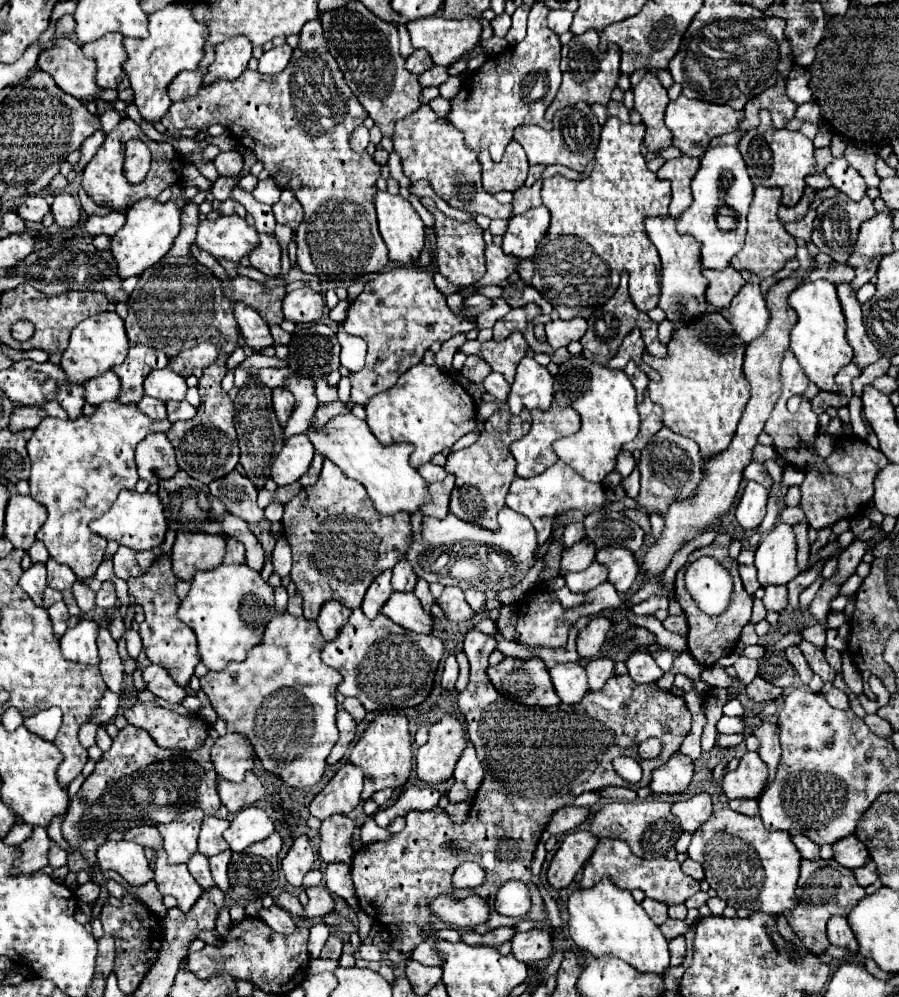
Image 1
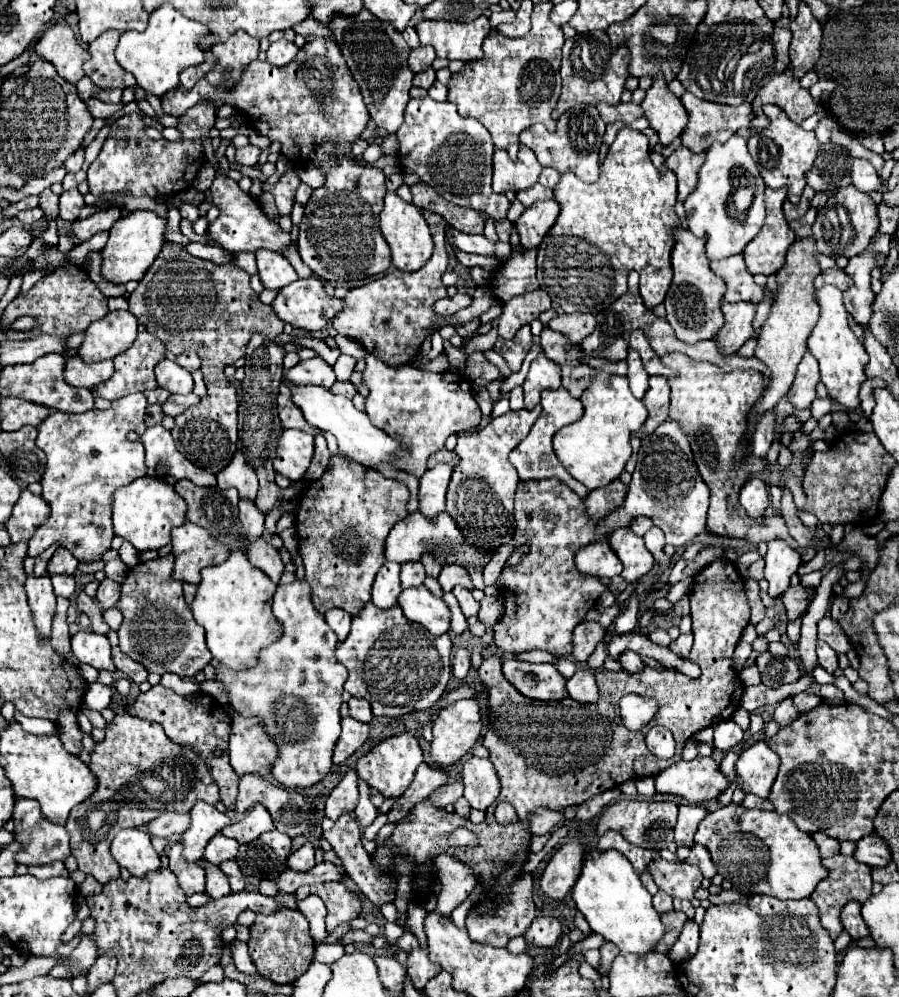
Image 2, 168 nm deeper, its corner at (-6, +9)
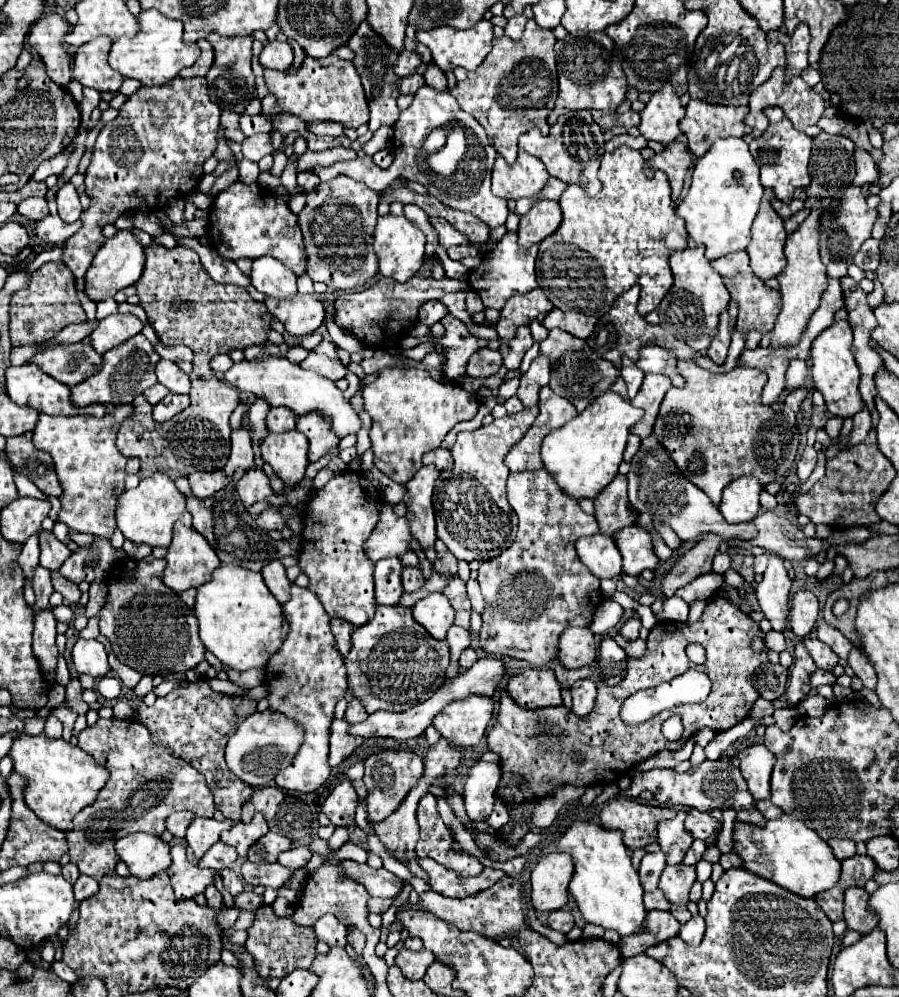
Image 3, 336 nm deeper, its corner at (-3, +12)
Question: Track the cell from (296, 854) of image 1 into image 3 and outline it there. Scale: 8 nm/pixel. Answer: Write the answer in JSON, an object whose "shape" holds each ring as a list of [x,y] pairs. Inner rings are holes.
{"shape":[[[299,846],[299,848],[291,848],[287,852],[281,852],[277,862],[285,868],[291,868],[291,870],[297,870],[297,868],[303,868],[307,862],[311,860],[311,850],[307,846]]]}

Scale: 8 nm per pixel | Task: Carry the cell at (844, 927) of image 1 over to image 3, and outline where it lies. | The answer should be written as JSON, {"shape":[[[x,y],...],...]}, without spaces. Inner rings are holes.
{"shape":[[[859,886],[847,888],[845,892],[845,922],[847,928],[857,930],[859,934],[871,932],[879,922],[879,916],[869,906],[869,896],[871,894]]]}

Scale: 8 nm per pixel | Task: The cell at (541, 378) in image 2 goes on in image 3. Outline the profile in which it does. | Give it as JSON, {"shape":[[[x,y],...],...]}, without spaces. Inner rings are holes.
{"shape":[[[537,356],[531,368],[521,376],[521,386],[517,390],[523,406],[537,406],[537,396],[543,386],[549,384],[549,360],[547,356]]]}

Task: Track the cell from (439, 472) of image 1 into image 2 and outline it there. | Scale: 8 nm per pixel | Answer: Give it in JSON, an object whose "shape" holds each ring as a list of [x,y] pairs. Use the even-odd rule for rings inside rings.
{"shape":[[[442,449],[442,451],[436,451],[434,455],[430,455],[428,457],[428,469],[432,469],[434,465],[438,465],[438,463],[448,463],[448,465],[456,465],[458,463],[458,455],[454,453],[454,451],[446,451],[446,449]]]}

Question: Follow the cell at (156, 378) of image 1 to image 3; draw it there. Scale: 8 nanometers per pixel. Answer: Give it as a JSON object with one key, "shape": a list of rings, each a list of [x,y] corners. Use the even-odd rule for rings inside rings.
{"shape":[[[161,360],[155,368],[159,382],[173,394],[189,394],[189,376],[169,360]]]}

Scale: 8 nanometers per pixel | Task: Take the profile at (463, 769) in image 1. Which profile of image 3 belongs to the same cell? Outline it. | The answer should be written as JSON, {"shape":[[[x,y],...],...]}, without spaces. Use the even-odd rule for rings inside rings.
{"shape":[[[475,762],[469,770],[467,782],[465,782],[465,808],[467,816],[473,822],[483,822],[489,818],[495,802],[495,790],[501,780],[501,766],[489,764],[489,762]]]}

